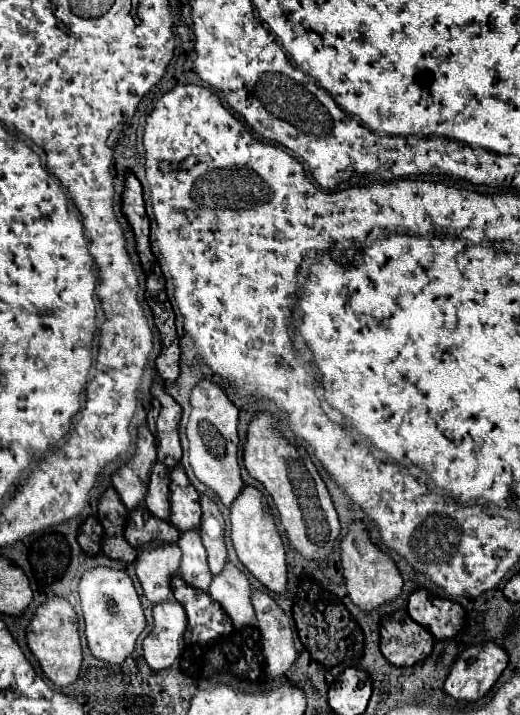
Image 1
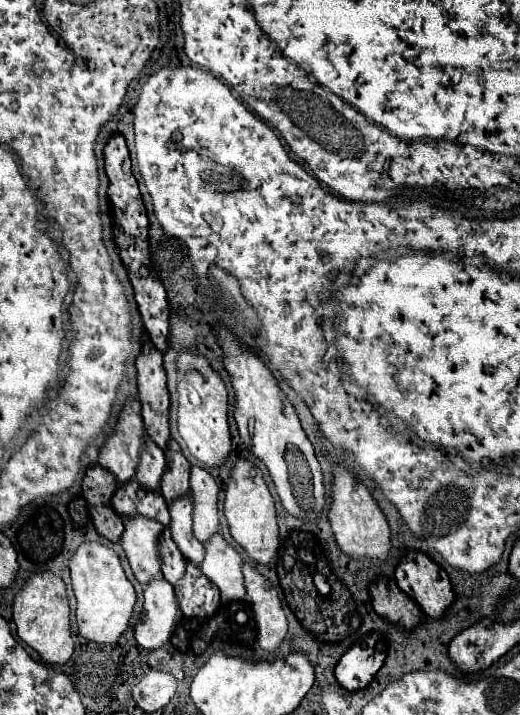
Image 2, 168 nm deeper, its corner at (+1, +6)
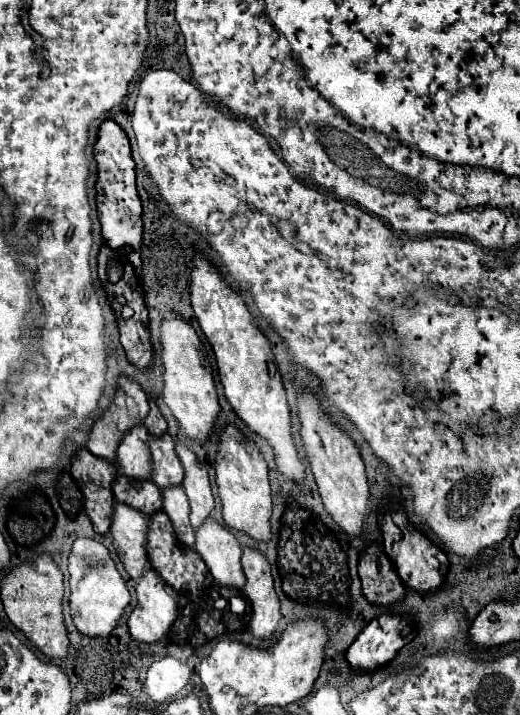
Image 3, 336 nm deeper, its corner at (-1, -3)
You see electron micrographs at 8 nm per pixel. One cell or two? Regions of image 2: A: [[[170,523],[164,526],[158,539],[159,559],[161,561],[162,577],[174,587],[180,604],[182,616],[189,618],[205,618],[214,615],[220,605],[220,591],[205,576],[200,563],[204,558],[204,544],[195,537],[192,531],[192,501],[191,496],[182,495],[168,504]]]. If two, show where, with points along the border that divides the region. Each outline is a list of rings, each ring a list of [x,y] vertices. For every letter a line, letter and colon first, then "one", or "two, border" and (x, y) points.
A: two, border (168, 526), (176, 547), (184, 556), (199, 565)

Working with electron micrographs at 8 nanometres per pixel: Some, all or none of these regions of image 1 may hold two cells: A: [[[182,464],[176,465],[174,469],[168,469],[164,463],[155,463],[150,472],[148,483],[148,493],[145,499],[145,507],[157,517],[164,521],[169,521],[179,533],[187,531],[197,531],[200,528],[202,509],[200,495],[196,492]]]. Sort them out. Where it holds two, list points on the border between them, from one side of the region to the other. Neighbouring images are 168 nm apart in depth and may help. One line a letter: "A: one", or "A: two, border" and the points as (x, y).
A: two, border (171, 469), (168, 485), (169, 520)

